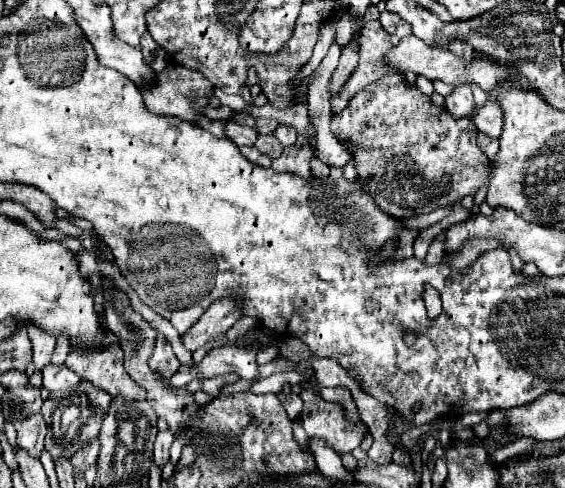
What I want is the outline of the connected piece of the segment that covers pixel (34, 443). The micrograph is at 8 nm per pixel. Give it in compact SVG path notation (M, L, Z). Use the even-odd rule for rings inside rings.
M29 416L23 422L17 422L17 444L33 458L39 458L43 452L43 438L47 424L41 416Z

